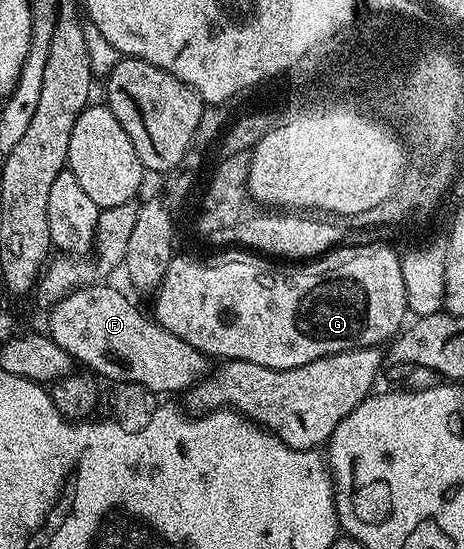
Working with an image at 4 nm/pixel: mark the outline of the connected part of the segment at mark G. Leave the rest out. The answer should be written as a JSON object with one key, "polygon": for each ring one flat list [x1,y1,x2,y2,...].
{"polygon":[[355,244,352,248,336,247,334,250,306,262,276,262,262,254,250,250,235,250,232,256,219,256,216,260,194,260,191,256,176,254,169,262,169,270,165,270,165,278,159,283,154,293,155,312,153,319,169,334,177,334,181,342,201,350,208,358,220,356,220,361,240,360,241,362,257,362,257,366,269,366,273,370,289,370,297,366,305,366,317,358,332,356,338,352,348,352,354,348,373,348,388,343,404,327,408,319,407,299,405,298,405,281,401,278,401,256,397,251,386,248,383,244]]}

